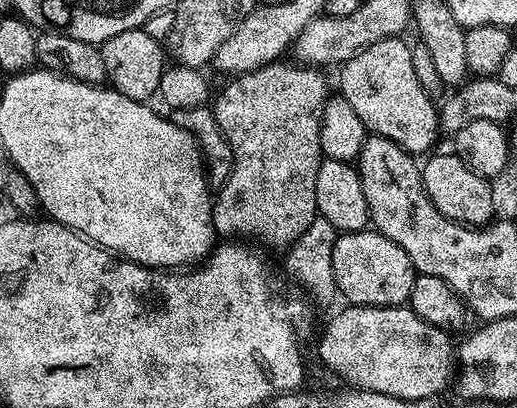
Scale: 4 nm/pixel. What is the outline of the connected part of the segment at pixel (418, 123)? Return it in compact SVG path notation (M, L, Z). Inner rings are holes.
M386 37L359 49L349 61L343 62L339 70L338 93L346 99L346 103L350 103L350 107L354 107L369 134L390 139L407 153L427 154L438 134L438 105L424 90L422 83L418 83L412 45L400 40L404 39Z

